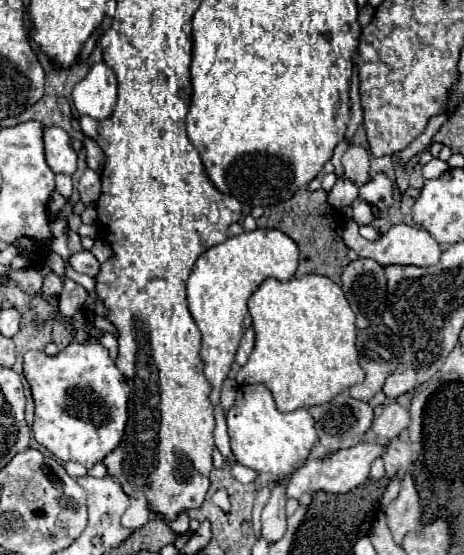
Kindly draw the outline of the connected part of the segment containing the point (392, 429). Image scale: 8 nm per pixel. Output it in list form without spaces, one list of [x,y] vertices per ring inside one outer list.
[[[391,402],[383,408],[381,416],[373,420],[373,432],[379,436],[379,438],[397,438],[401,430],[405,430],[409,426],[411,418],[409,418],[409,412],[397,404],[397,402]]]

